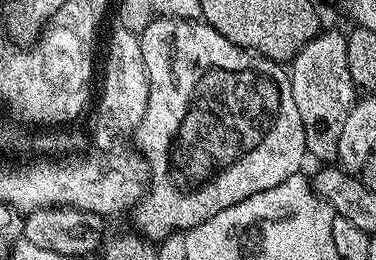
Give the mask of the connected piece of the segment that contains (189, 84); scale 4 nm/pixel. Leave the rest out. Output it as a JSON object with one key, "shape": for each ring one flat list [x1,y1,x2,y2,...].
{"shape":[[157,16,144,33,139,34,142,47,142,59,146,59,148,72,148,86,150,95,146,103,146,115,142,123,134,131,135,148,143,153,148,162,148,187,143,199,136,204,131,214,135,232,141,237,147,237,153,243,159,243,170,233,178,233,192,229,195,225,206,223,218,211,226,211,226,207,234,207,234,203,242,203,242,199,250,199,250,195,258,195,258,191,270,191,270,187,278,187,286,179,301,172,304,157,308,153,306,147,306,131,302,131,302,119,298,115,298,106,294,104,294,91,289,70,283,64,271,61,269,57,262,57,251,49,243,49,230,39,222,39,214,27,205,25,203,20,183,21,177,17]]}

